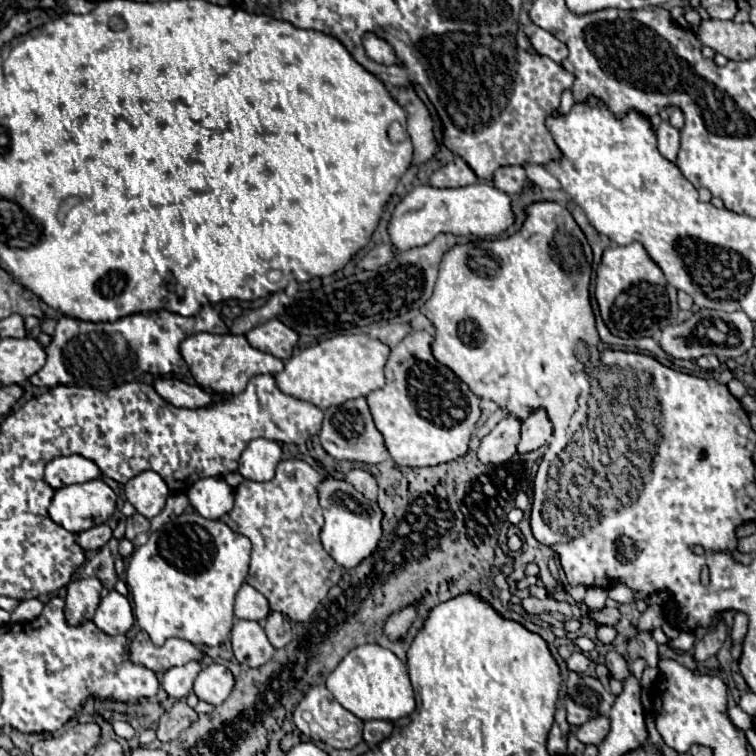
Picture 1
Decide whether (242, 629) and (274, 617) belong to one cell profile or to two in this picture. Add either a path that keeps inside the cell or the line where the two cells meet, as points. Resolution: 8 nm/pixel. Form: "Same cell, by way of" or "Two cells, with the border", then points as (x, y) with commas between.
Two cells, with the border (263, 624), (264, 633), (267, 635), (268, 641), (271, 642), (273, 648), (276, 649)

